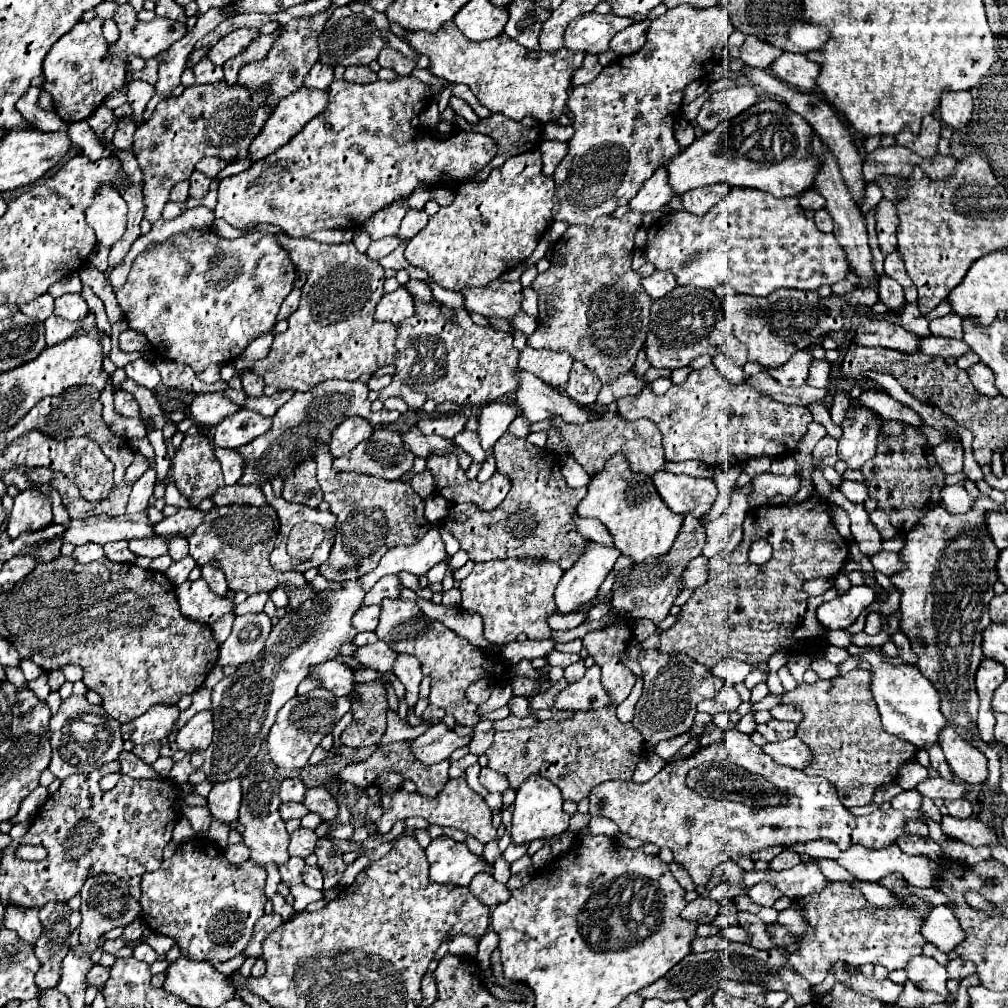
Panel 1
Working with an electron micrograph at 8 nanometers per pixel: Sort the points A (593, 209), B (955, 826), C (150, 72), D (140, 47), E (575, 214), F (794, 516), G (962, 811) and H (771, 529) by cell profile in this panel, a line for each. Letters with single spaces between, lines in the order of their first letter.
A E
B
C
D
F H
G

